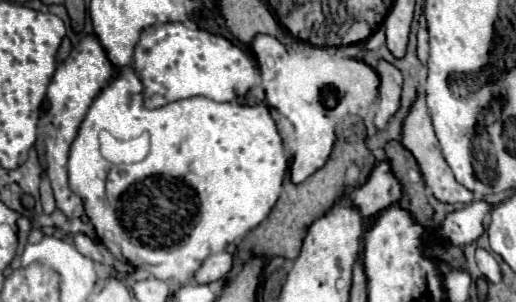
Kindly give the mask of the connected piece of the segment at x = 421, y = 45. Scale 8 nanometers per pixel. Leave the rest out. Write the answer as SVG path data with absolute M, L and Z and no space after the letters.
M426 29L418 31L418 59L420 59L422 65L426 65L426 61L428 61L428 35L426 35Z

